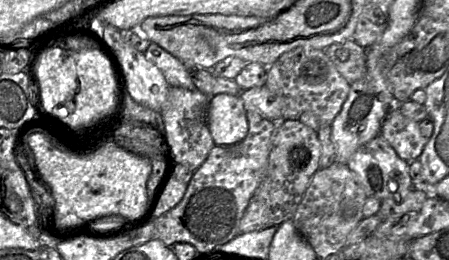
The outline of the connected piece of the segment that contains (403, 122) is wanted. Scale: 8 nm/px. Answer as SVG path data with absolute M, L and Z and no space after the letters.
M393 107L385 117L380 135L407 163L419 159L429 141L421 134L419 122L404 116L398 107Z

